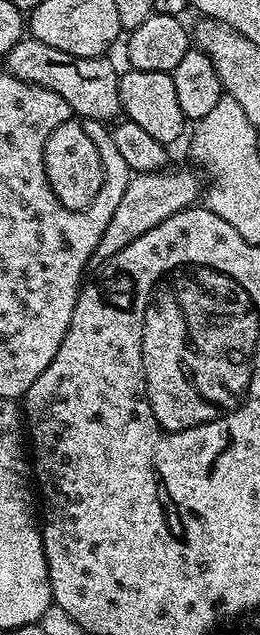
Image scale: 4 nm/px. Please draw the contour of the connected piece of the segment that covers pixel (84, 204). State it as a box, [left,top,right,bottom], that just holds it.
[42,115,105,212]

